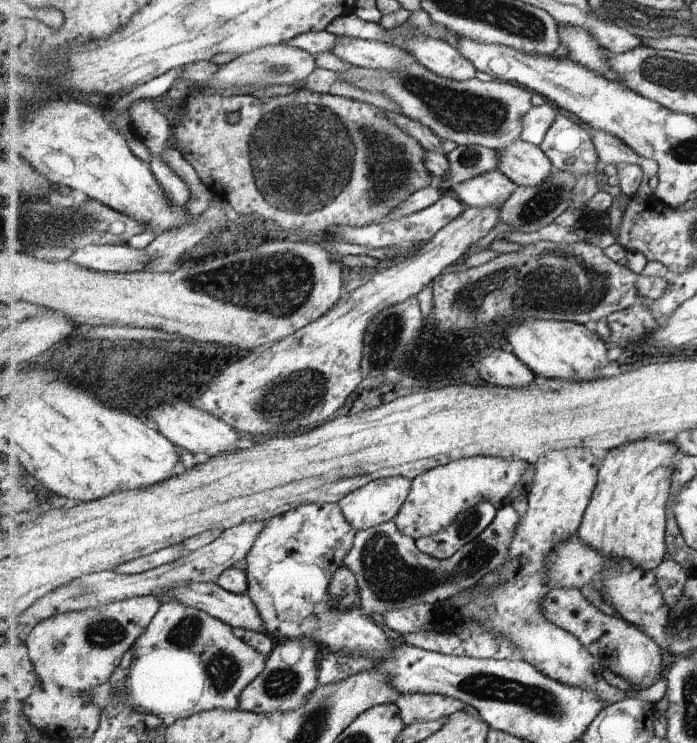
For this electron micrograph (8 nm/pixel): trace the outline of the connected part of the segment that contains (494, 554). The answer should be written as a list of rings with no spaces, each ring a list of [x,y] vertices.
[[[512,504],[503,505],[494,523],[477,540],[443,560],[423,552],[414,538],[397,528],[394,520],[358,531],[345,566],[355,573],[361,588],[361,610],[367,616],[373,613],[384,616],[391,610],[405,610],[418,604],[440,604],[473,588],[489,572],[500,573],[507,564],[519,520],[521,516]]]

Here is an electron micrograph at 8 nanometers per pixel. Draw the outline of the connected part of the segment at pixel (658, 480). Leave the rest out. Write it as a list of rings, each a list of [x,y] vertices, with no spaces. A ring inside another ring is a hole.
[[[661,436],[635,440],[607,451],[598,486],[578,531],[581,540],[603,556],[625,558],[643,570],[654,571],[669,557],[667,502],[671,500],[675,463],[681,457],[679,446]]]

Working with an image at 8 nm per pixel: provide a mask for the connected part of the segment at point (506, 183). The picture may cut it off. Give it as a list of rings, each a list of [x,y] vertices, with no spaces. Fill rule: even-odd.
[[[497,169],[459,183],[451,192],[466,207],[495,206],[495,208],[501,208],[518,187],[518,184]]]

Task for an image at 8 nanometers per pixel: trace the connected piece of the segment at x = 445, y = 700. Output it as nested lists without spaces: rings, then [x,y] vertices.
[[[415,693],[399,696],[396,705],[406,726],[435,722],[463,711],[468,704],[442,694]]]

